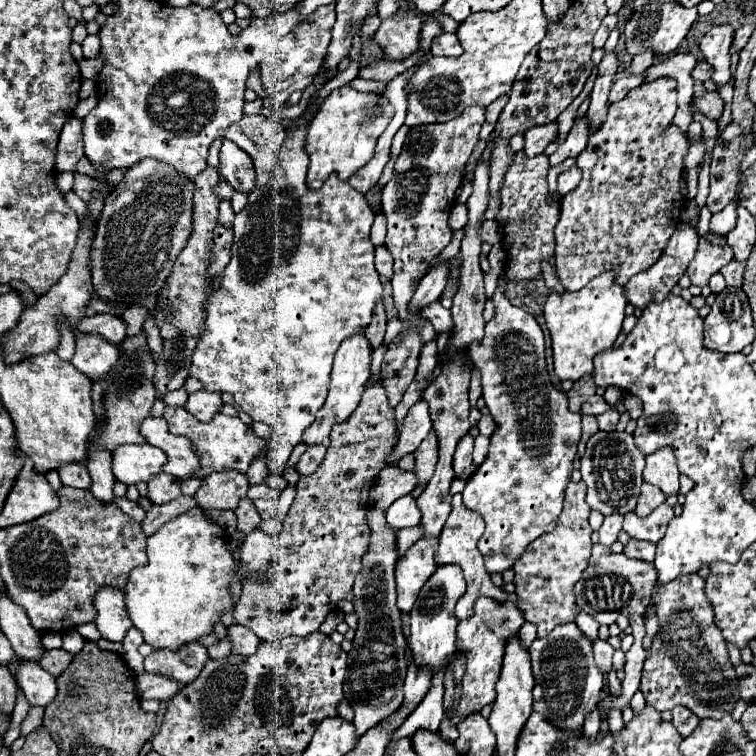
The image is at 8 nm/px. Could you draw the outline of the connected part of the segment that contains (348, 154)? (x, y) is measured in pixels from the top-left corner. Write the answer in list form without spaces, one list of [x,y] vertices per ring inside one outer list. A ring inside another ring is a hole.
[[[341,86],[333,90],[317,116],[307,126],[305,152],[309,154],[309,172],[307,172],[307,188],[319,190],[329,174],[337,174],[339,180],[349,180],[359,168],[363,168],[373,152],[379,134],[387,128],[391,120],[391,104],[381,94],[363,94],[349,86]]]

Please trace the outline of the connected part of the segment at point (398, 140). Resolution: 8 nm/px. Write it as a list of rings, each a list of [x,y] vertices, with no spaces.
[[[403,125],[395,134],[392,145],[391,145],[391,154],[390,156],[397,157],[401,150],[403,149],[403,144],[405,142],[405,138],[407,138],[407,134],[409,133],[410,127],[407,125]]]

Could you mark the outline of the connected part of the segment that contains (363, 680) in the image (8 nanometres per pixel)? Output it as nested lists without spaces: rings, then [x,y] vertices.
[[[371,508],[367,512],[367,524],[371,528],[371,542],[367,554],[363,556],[363,570],[353,586],[359,628],[353,638],[353,650],[349,652],[345,678],[345,698],[355,712],[353,726],[359,736],[363,736],[371,726],[379,724],[399,708],[399,704],[403,702],[403,680],[407,672],[407,640],[401,632],[401,612],[395,606],[395,532],[387,526],[383,510]]]

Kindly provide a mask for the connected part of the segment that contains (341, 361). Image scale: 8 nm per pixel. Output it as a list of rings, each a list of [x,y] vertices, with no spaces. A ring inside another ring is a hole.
[[[363,332],[351,334],[351,338],[345,338],[335,354],[333,370],[331,370],[331,382],[329,382],[329,394],[325,404],[319,408],[319,414],[315,416],[315,422],[303,432],[303,442],[307,444],[325,444],[329,446],[329,432],[331,426],[337,422],[343,422],[351,416],[351,412],[359,406],[361,394],[365,390],[365,382],[371,378],[369,364],[371,364],[371,346]]]

